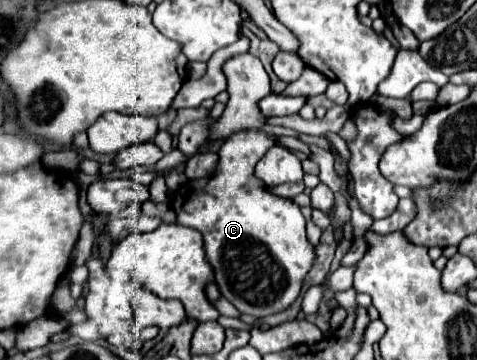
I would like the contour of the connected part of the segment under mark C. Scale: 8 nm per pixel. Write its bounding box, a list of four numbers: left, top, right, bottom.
[172,131,314,319]

